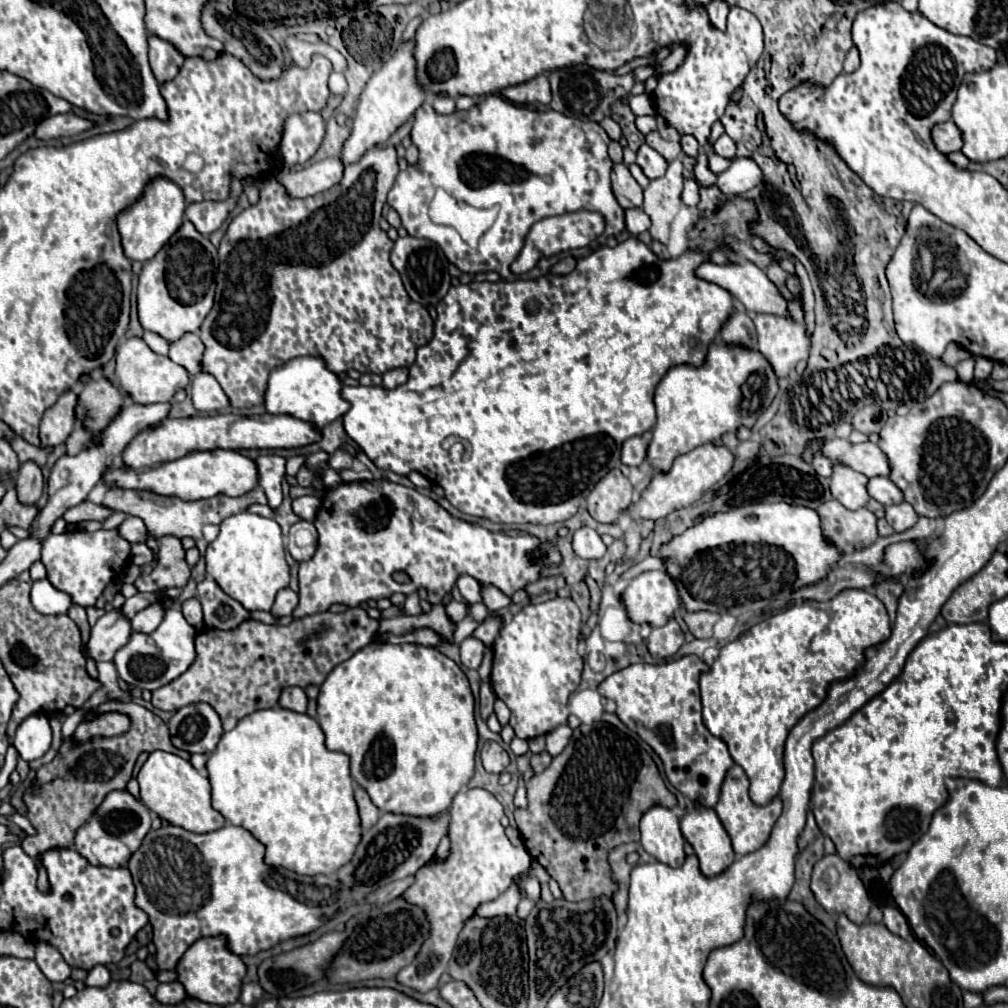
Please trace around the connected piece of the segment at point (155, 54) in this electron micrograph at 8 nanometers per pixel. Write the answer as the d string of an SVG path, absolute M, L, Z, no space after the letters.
M154 35L148 37L148 45L150 45L148 57L154 77L158 79L158 83L172 81L178 75L184 57L178 55L178 51L174 51L174 47L170 47L170 43L166 43L164 39L154 39Z

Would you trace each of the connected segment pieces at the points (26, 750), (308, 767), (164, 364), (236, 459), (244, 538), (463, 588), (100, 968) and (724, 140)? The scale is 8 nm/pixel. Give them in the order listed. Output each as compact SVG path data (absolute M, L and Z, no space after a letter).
M32 715L30 719L24 719L16 731L16 737L12 739L12 745L24 761L34 761L48 753L52 747L52 729L48 717Z
M272 707L272 709L262 709L262 711L254 711L250 715L246 715L232 731L224 733L218 747L212 751L208 763L208 779L212 783L212 807L224 815L226 821L230 821L232 825L244 827L246 831L250 831L260 843L266 845L266 863L270 863L272 867L284 867L290 871L296 871L300 875L332 875L336 873L340 867L344 867L346 863L350 863L350 859L354 857L354 851L362 839L362 823L360 823L360 815L358 815L358 805L354 799L354 787L352 787L352 777L350 777L350 757L346 753L340 751L330 751L324 745L324 733L318 725L316 719L304 715L304 713L296 713L296 711L288 711L282 707Z
M132 337L124 339L116 353L116 377L120 389L138 405L152 405L152 403L170 403L178 389L184 389L190 381L186 371L172 363L168 357L156 355L142 339Z
M214 449L214 451L202 451L202 453L190 453L182 459L170 461L154 471L148 473L134 473L134 471L124 471L116 469L104 475L104 481L110 487L122 487L122 489L150 489L158 495L174 495L186 501L196 501L196 499L208 499L214 495L230 495L230 497L240 497L258 487L260 475L258 475L258 465L254 459L240 455L238 451L226 451L226 449Z
M242 511L220 523L220 535L206 549L206 571L232 599L240 601L248 611L270 611L276 593L290 583L286 549L280 525L274 519Z
M460 575L458 577L458 589L460 589L460 593L462 593L462 597L464 597L464 601L468 605L476 605L476 603L482 601L482 597L480 597L480 585L478 585L478 581L474 577Z
M96 965L94 969L90 969L88 977L84 979L86 987L104 987L106 983L110 983L110 973L104 965Z
M722 135L716 143L714 143L714 151L724 157L724 159L734 159L736 157L736 143L728 137L728 135Z

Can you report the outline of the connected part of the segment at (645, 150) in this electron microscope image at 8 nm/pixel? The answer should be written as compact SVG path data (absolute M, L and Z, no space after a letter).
M646 143L638 149L638 159L636 159L636 163L640 165L640 169L644 171L644 175L652 181L652 179L660 179L664 173L666 173L666 167L668 167L668 163L666 163L666 159L660 155L660 153L656 153L652 147L648 147Z

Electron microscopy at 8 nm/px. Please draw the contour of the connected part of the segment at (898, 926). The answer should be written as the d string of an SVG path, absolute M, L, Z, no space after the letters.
M884 907L884 925L886 925L894 935L900 935L902 939L910 939L910 935L912 935L906 917L904 917L902 911L898 911L896 907Z

